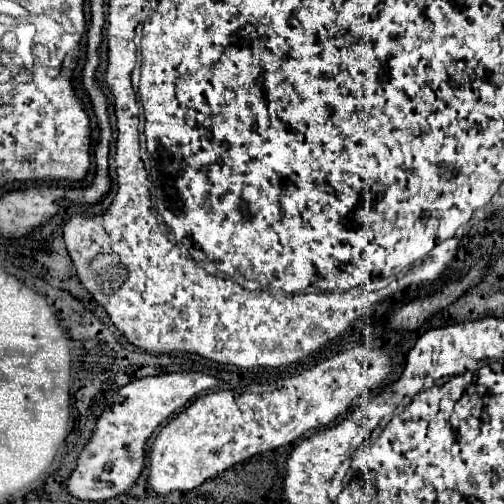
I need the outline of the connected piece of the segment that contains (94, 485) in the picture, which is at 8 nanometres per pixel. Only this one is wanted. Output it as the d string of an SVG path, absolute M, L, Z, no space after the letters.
M183 372L141 378L119 388L113 404L105 408L103 414L97 418L95 430L83 446L77 464L65 482L67 492L81 502L99 502L115 498L117 494L131 488L143 470L145 442L149 440L151 432L173 412L181 410L193 396L205 392L217 382L219 380L209 374Z

